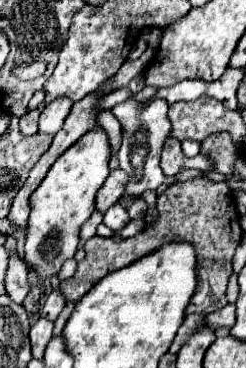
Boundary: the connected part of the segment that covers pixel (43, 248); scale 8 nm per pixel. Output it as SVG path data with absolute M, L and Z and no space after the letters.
M102 127L90 129L50 167L40 187L30 197L30 219L26 227L24 261L40 279L56 275L66 259L72 259L78 247L78 231L94 213L96 191L106 181L110 167L110 143Z

